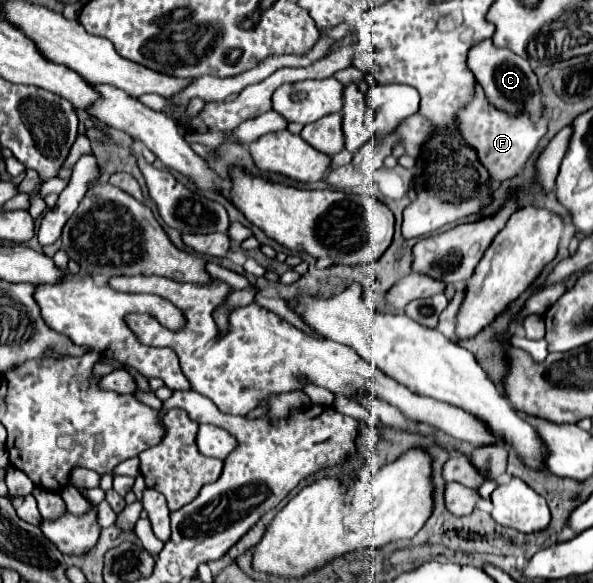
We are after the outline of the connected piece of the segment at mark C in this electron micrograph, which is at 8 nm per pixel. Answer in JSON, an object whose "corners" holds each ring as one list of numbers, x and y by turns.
{"corners":[[483,40,469,50,467,64,469,64,471,72,475,74,479,86,485,90,487,100,495,108,499,108,501,112,507,112,509,116,527,114,531,118,531,122,537,122,543,116,543,110,545,110,543,92,539,86,539,78,535,76,535,72,527,64,527,60,523,60,521,56,517,56,515,52,511,52,507,48,495,48,491,40]]}

